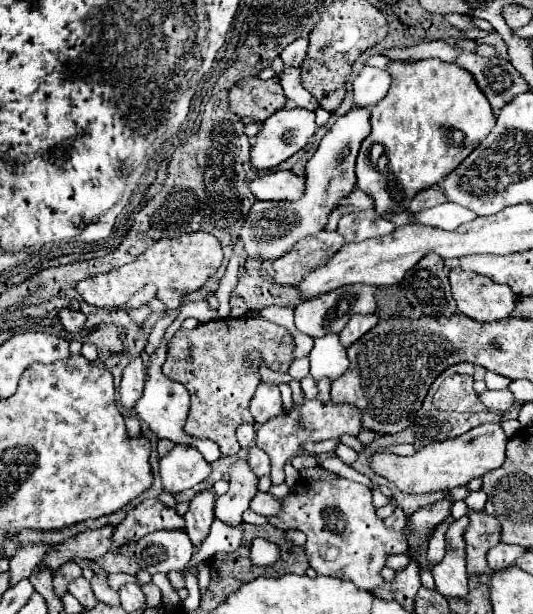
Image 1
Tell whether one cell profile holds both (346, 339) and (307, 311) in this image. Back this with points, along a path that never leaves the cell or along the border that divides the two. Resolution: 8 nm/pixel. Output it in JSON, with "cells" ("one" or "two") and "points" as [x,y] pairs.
{"cells":"two","points":[[339,335],[340,332],[342,332],[342,330],[346,327],[346,324],[348,324],[352,316],[358,314],[366,315],[375,313]]}

